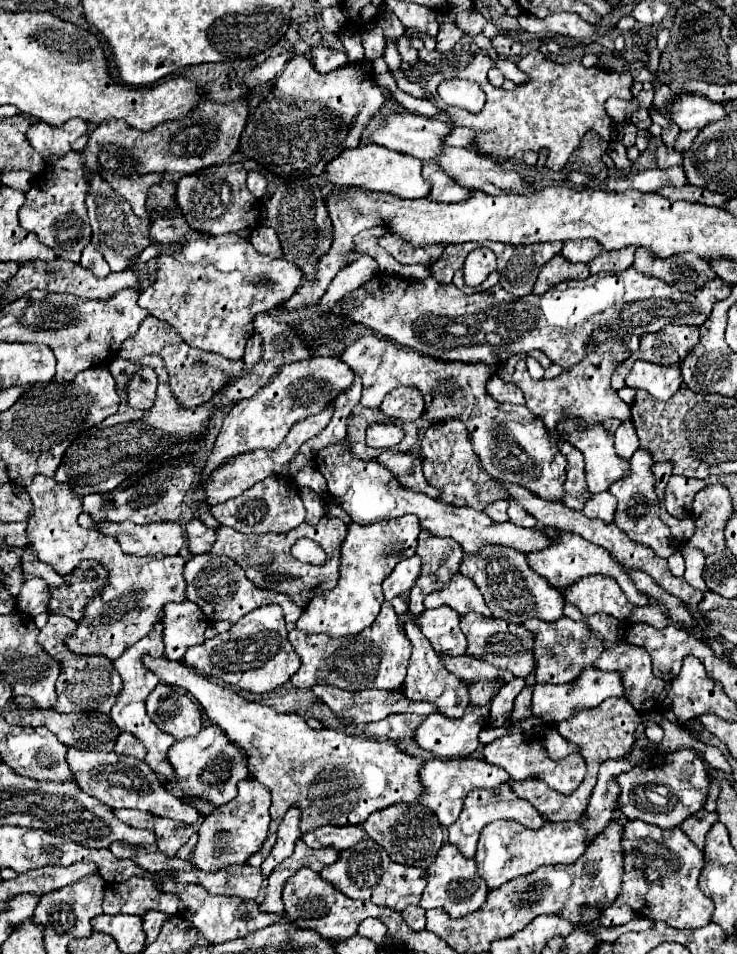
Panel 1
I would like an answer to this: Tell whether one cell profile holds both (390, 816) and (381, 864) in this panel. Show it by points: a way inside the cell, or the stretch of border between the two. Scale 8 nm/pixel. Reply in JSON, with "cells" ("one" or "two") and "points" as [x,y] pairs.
{"cells":"two","points":[[366,836],[369,836],[375,843],[383,847],[395,863],[427,870]]}

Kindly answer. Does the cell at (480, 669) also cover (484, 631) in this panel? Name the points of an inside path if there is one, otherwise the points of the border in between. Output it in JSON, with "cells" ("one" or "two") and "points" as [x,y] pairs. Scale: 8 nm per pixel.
{"cells":"two","points":[[467,654],[482,659],[492,666],[507,670],[514,677]]}

